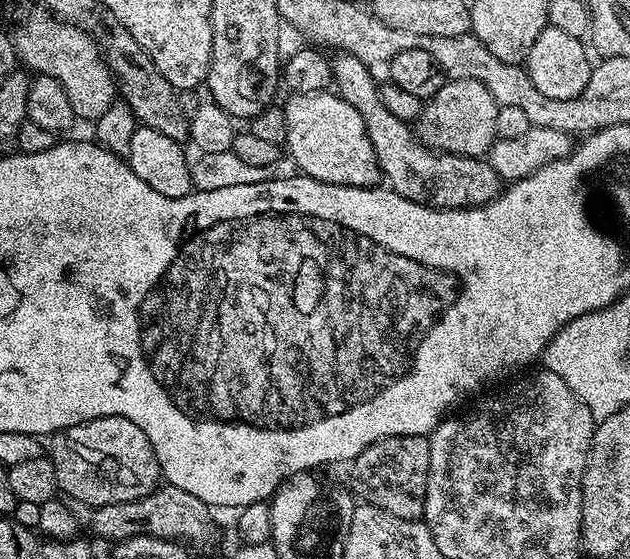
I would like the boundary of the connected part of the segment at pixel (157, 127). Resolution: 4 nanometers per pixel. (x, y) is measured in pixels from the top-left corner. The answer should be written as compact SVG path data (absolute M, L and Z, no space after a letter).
M113 25L111 29L105 32L104 42L102 38L102 53L112 77L116 79L119 97L127 102L139 125L154 128L154 132L162 132L162 136L170 136L170 140L175 142L187 143L189 119L180 111L180 102L176 99L179 98L178 91L172 87L170 80L166 80L166 76L162 76L162 72L158 72L158 68L154 68L150 56L146 56L130 32L118 25Z

